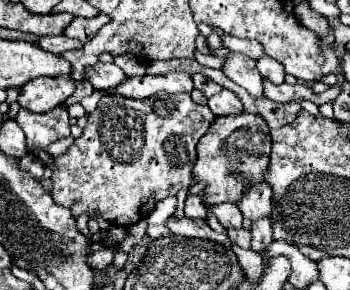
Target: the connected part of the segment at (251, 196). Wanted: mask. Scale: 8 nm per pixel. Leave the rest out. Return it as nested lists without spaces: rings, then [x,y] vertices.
[[[262,182],[262,184],[254,184],[252,188],[246,188],[238,208],[240,208],[244,218],[250,218],[250,220],[268,218],[272,212],[272,188],[270,188],[270,184]]]

